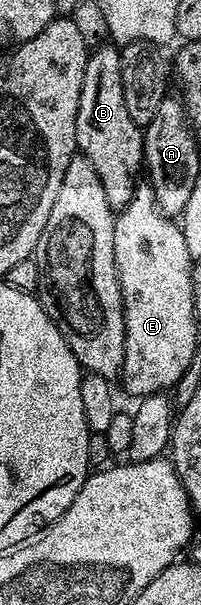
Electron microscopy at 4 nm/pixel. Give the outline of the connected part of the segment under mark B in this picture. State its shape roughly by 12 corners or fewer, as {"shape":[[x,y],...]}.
{"shape":[[120,49],[89,52],[77,146],[113,211],[130,203],[144,134],[126,111]]}

